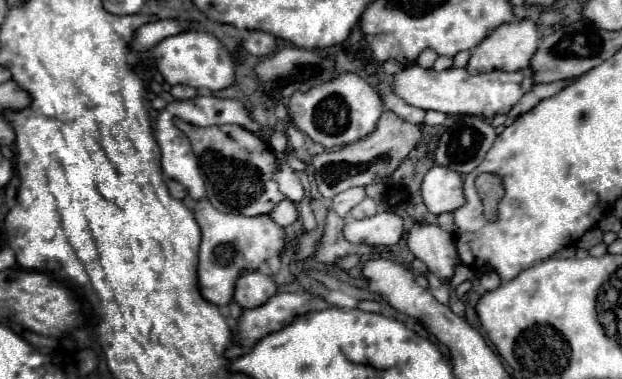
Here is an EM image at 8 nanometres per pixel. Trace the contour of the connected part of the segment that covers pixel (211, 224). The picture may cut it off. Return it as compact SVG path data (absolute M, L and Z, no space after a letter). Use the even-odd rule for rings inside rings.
M207 198L199 200L195 206L195 220L201 226L201 250L199 250L199 288L201 294L217 306L229 304L233 300L235 280L239 278L239 272L247 268L249 272L257 270L263 262L267 262L271 256L279 256L285 250L287 234L285 228L279 228L275 220L271 220L269 214L263 216L239 216L235 212L219 212L211 206Z

